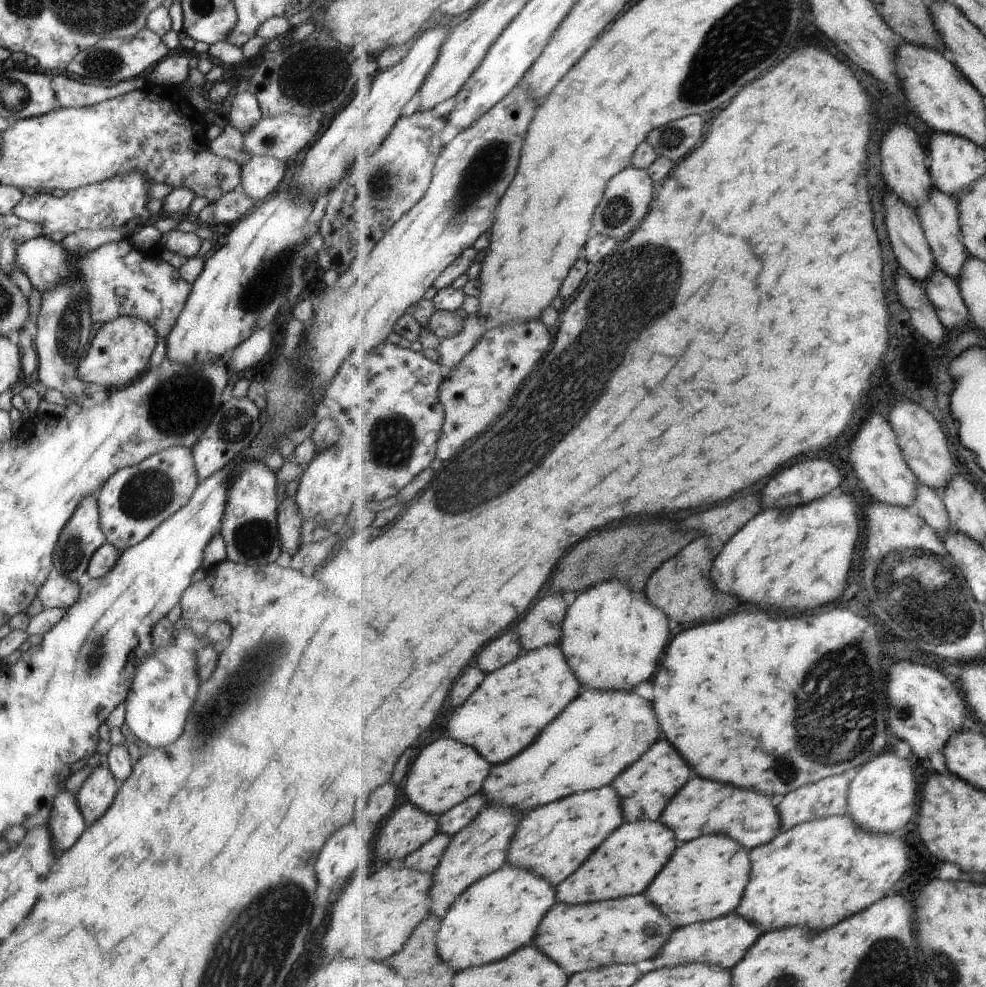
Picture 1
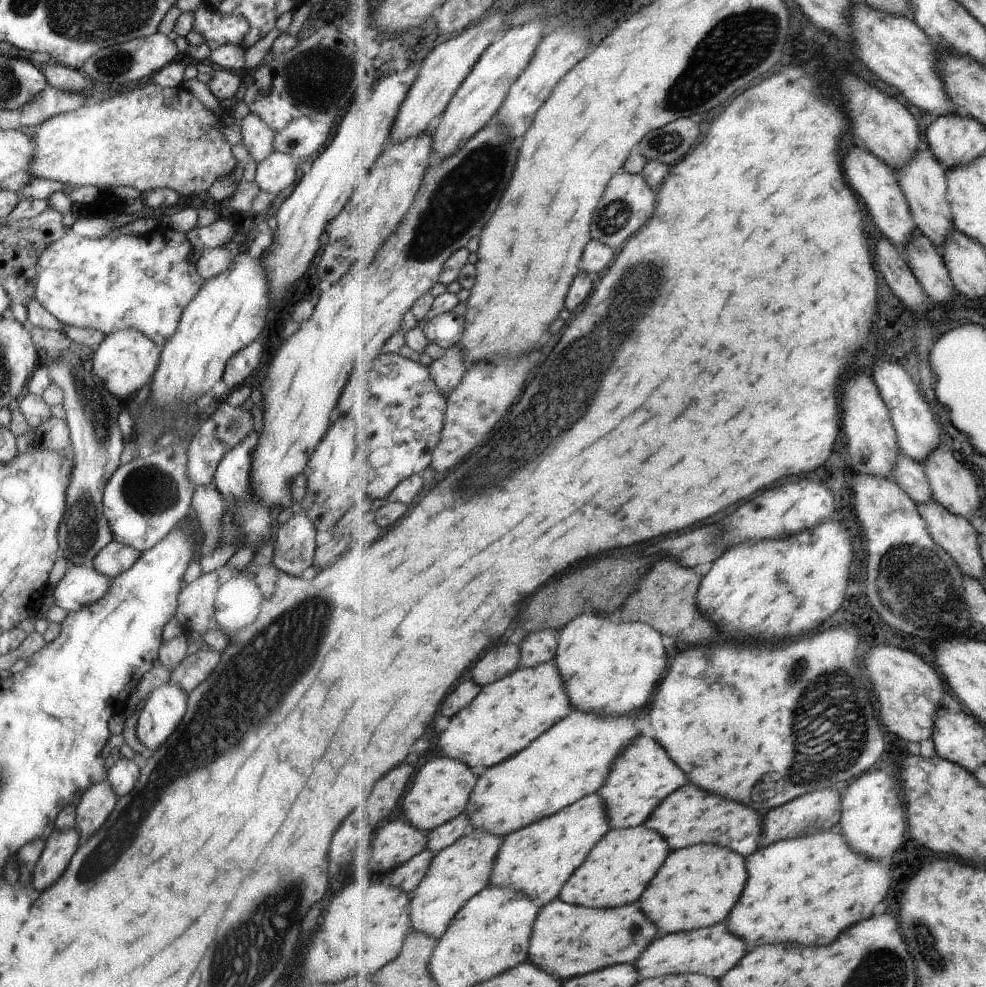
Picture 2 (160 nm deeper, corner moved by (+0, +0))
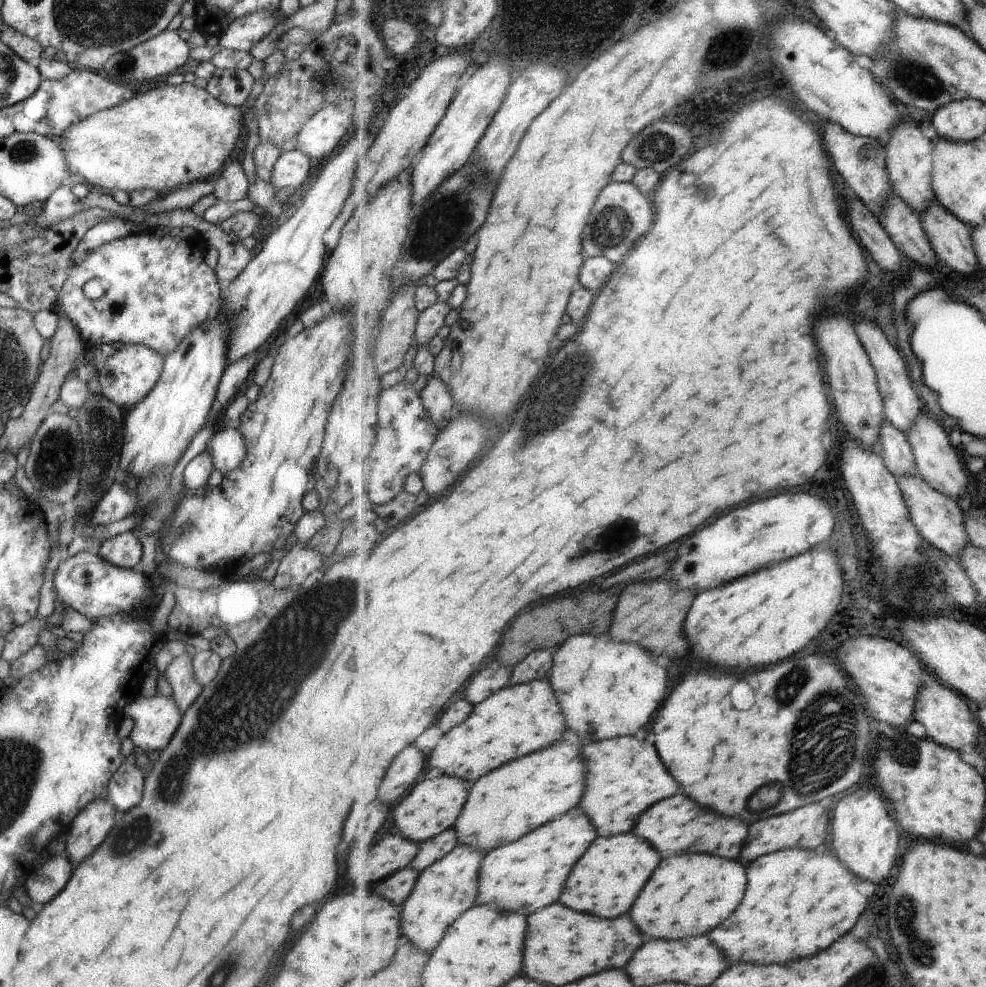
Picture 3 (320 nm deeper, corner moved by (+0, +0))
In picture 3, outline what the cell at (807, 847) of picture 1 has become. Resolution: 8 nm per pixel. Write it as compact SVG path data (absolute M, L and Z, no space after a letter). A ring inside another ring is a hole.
M784 849L759 858L747 868L747 873L749 887L744 902L726 923L709 934L727 953L730 964L734 966L742 962L782 964L818 956L858 924L870 902L868 896L856 888L856 874L832 854L822 856L812 850Z

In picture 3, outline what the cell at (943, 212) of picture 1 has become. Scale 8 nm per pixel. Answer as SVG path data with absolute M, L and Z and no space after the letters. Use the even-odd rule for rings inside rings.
M908 118L904 124L899 124L892 132L892 136L883 146L886 150L887 169L891 176L891 184L896 194L912 205L919 214L929 209L932 200L937 198L934 192L934 149L932 141L918 124Z

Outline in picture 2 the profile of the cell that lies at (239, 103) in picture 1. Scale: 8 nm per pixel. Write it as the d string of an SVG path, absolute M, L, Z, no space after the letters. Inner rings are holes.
M250 112L242 120L241 131L241 142L257 164L275 152L275 132L256 113Z

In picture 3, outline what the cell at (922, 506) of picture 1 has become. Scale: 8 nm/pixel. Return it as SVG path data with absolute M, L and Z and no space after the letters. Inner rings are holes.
M886 420L880 435L880 452L888 468L897 477L922 477L919 472L918 461L909 441L909 436L900 430L892 421Z

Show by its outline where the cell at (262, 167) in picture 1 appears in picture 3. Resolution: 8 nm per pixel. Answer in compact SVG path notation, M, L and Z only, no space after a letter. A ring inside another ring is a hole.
M294 148L278 153L270 183L280 190L292 192L292 188L299 188L300 184L316 170L314 164L316 162L300 149Z

